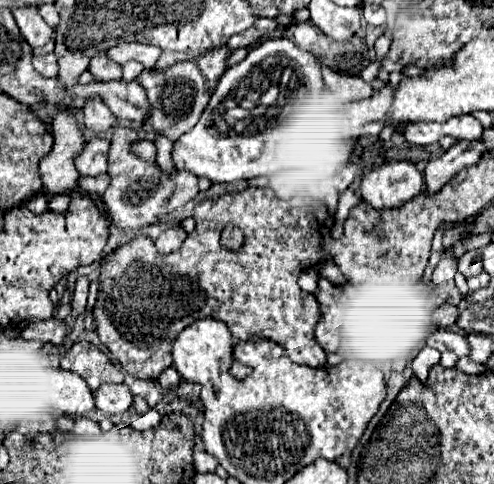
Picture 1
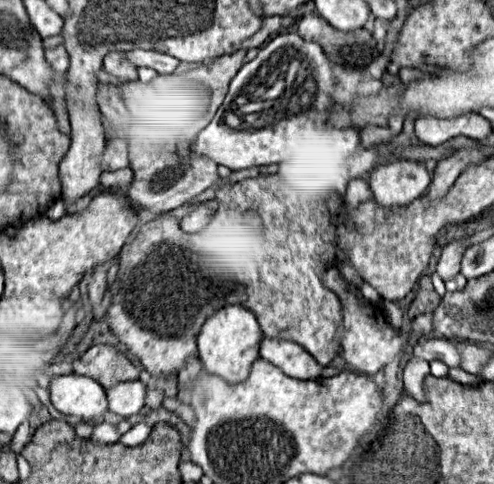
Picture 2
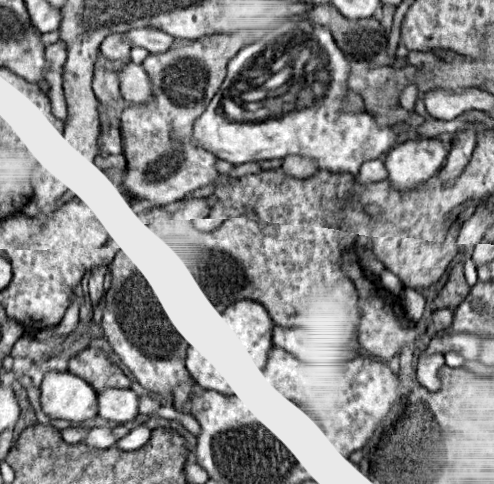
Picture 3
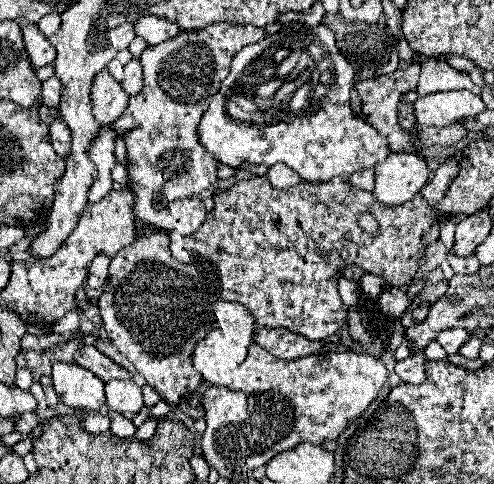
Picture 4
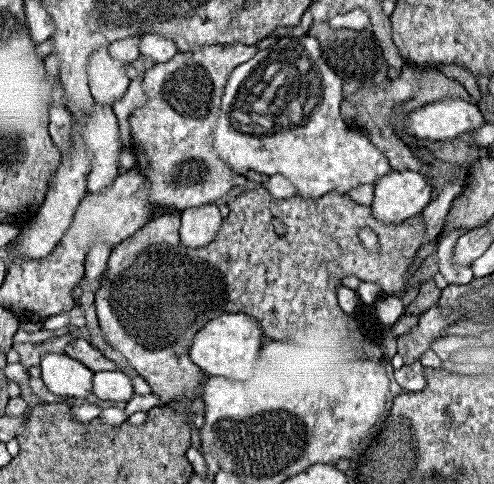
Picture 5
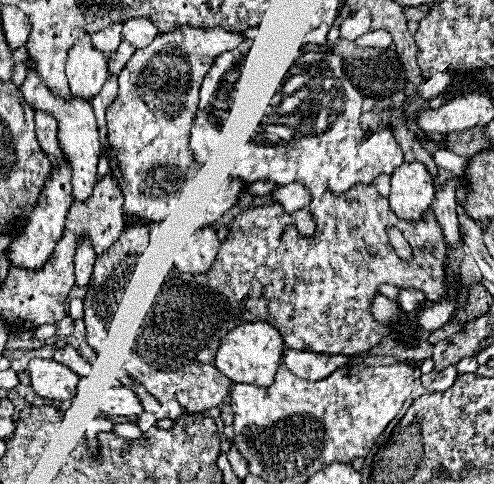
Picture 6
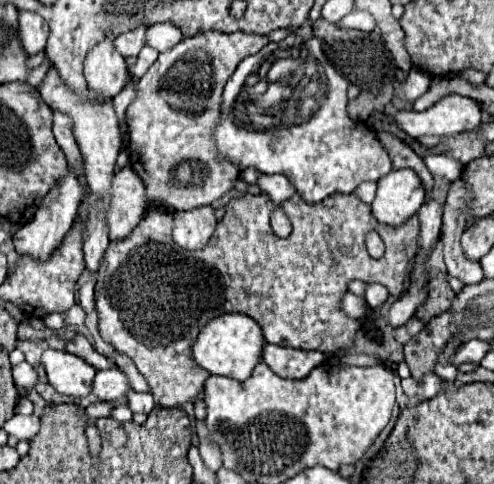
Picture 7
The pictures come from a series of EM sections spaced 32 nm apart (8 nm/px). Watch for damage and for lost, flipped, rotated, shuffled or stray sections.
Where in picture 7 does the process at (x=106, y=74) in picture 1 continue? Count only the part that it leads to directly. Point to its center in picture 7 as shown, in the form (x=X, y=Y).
(x=129, y=44)

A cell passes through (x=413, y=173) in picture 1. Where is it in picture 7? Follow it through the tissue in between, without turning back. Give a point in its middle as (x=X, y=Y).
(x=400, y=195)

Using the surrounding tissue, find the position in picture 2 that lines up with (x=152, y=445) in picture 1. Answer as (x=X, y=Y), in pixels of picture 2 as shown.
(x=139, y=460)

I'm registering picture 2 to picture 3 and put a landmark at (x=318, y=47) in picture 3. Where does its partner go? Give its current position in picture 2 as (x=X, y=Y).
(x=308, y=59)

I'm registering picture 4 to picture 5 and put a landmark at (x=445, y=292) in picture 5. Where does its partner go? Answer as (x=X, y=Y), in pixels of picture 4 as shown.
(x=454, y=281)

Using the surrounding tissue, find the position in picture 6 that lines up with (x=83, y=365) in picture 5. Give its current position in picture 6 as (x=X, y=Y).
(x=70, y=372)

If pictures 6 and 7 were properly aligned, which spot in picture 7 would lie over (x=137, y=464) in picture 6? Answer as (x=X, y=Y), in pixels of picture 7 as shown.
(x=116, y=463)

